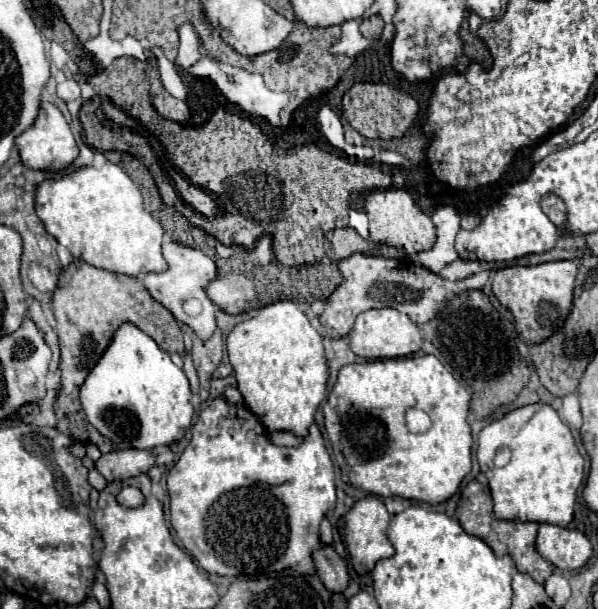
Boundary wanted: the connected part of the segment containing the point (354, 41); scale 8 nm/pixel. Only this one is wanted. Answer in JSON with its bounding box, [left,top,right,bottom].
[330,18,370,56]

